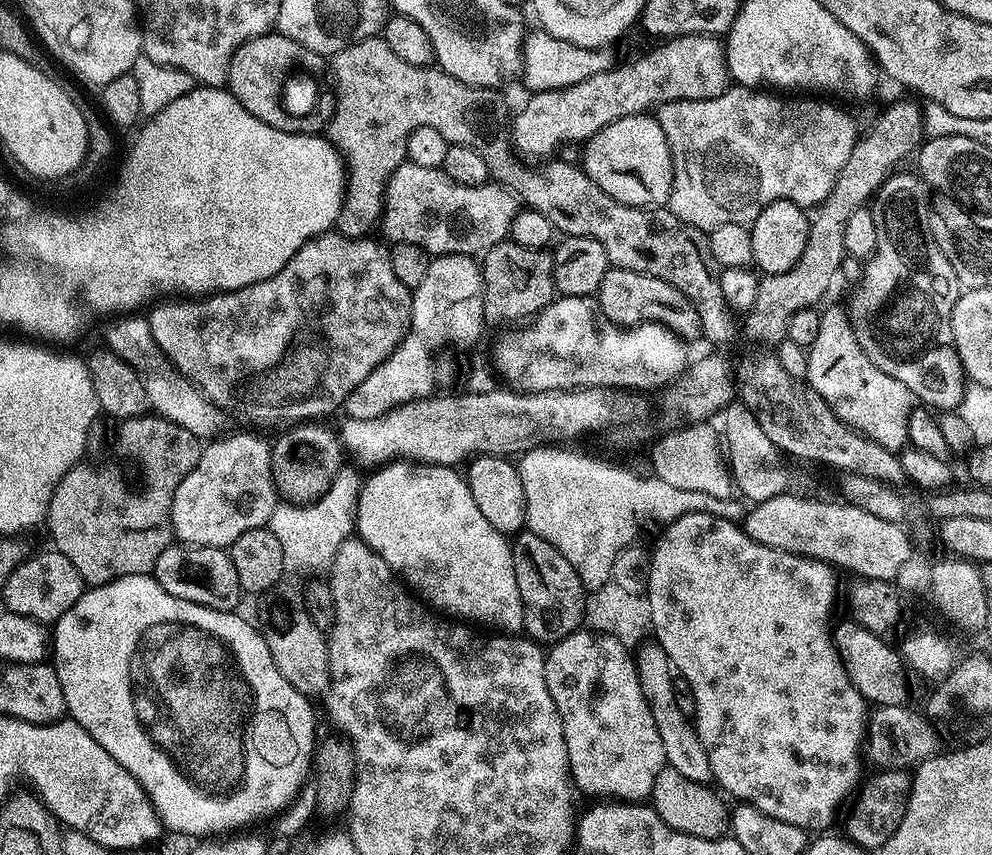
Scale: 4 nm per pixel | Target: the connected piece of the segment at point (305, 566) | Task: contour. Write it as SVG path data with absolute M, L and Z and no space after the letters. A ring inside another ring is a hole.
M340 468L334 482L330 482L330 490L313 504L277 503L267 527L271 528L274 538L282 542L285 561L292 563L293 560L304 572L327 573L331 569L340 548L354 532L356 499L360 497L360 488L365 482L365 477L360 476L361 469L356 468Z

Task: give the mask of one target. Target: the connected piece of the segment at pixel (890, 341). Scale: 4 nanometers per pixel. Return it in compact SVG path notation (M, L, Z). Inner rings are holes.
M904 171L889 176L870 204L874 226L878 230L878 242L875 255L862 272L868 277L868 308L860 312L860 320L854 323L856 337L862 350L866 350L866 358L870 358L878 370L890 374L890 378L898 378L898 382L909 388L921 405L932 410L956 410L960 407L966 387L964 367L960 365L952 344L952 311L962 286L954 274L954 266L950 266L936 241L934 209L928 185L915 171ZM888 303L892 303L892 309L880 312Z

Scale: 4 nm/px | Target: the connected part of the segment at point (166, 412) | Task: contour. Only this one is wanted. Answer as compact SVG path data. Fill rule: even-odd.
M140 314L117 315L117 320L109 322L108 329L104 332L103 343L114 354L118 354L118 358L122 358L129 364L134 374L138 374L138 378L142 378L142 387L146 389L146 398L155 415L165 416L170 422L178 422L178 426L190 430L190 434L195 436L215 437L221 431L219 430L221 415L205 399L200 389L193 387L164 357L158 342L154 342L154 334L150 330L147 319L143 315L136 315Z

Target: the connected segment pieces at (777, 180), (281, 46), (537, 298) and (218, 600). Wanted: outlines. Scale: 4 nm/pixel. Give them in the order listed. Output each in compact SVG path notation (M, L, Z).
M729 86L718 98L709 100L683 100L682 102L672 102L664 104L658 110L658 119L662 126L662 134L666 134L666 142L672 151L672 193L667 202L667 209L674 213L682 222L690 226L700 228L705 234L712 232L718 226L726 226L726 222L734 222L751 226L758 218L758 214L770 202L779 200L789 200L799 204L805 210L815 209L823 204L824 200L830 194L842 166L846 166L846 158L850 158L850 150L854 150L858 139L857 121L844 108L839 108L839 103L833 102L828 98L804 98L808 100L783 100L783 95L769 94L764 90L753 90L743 86Z
M276 30L266 33L265 36L250 38L250 42L238 46L234 58L230 58L227 91L232 93L232 96L247 112L254 114L254 118L258 118L275 128L287 129L290 117L281 104L284 79L282 74L287 73L292 68L290 66L296 55L301 55L301 52L300 45L290 38L280 35L279 31Z
M506 239L489 252L483 253L482 271L484 274L484 319L489 325L512 324L515 320L528 320L540 316L541 312L552 303L557 295L554 274L552 273L552 256L544 250L526 250Z
M174 542L158 554L154 575L162 590L166 590L166 594L174 594L174 598L186 598L186 602L194 602L210 610L230 612L239 609L242 593L238 570L234 570L234 562L225 549Z

